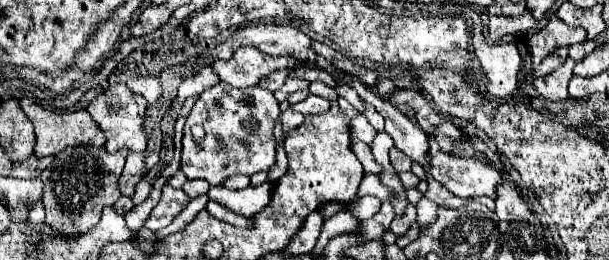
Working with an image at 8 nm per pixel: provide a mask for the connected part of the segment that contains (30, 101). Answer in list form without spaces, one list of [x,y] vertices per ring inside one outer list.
[[[31,96],[21,98],[21,108],[25,110],[25,114],[29,116],[29,120],[35,126],[35,136],[37,136],[35,154],[37,156],[55,156],[57,152],[65,150],[67,146],[79,146],[79,144],[103,146],[105,144],[105,134],[97,128],[97,122],[93,122],[93,118],[87,114],[87,108],[79,108],[75,112],[51,110]]]

